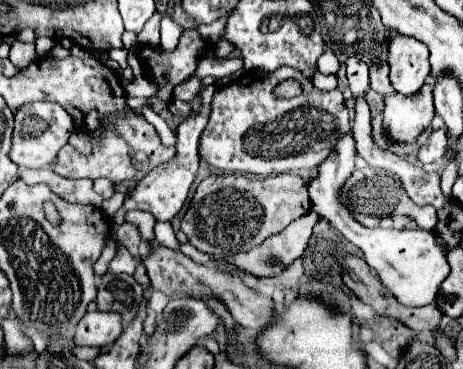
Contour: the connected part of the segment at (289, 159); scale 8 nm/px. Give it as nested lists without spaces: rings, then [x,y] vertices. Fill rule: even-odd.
[[[278,67],[272,75],[254,71],[214,93],[210,119],[200,137],[200,157],[212,167],[226,167],[228,173],[238,171],[266,177],[284,171],[312,171],[330,155],[332,143],[348,127],[348,109],[340,89],[320,91],[300,71],[292,71],[292,67]],[[286,79],[298,81],[304,93],[290,99],[276,97],[274,87]]]

